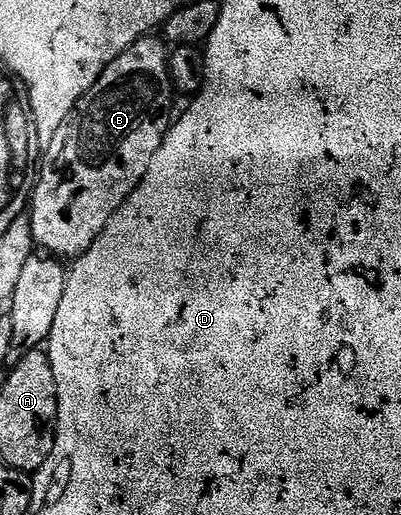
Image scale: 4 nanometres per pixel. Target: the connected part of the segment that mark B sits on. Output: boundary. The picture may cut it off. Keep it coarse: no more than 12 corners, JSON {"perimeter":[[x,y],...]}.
{"perimeter":[[132,43],[41,158],[35,246],[77,259],[148,171],[176,98]]}

